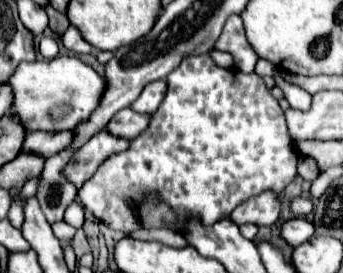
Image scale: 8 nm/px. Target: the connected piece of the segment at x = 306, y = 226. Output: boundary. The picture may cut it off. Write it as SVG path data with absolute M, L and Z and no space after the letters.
M292 218L282 224L280 238L288 242L292 248L304 244L308 238L314 236L314 226L306 218Z

